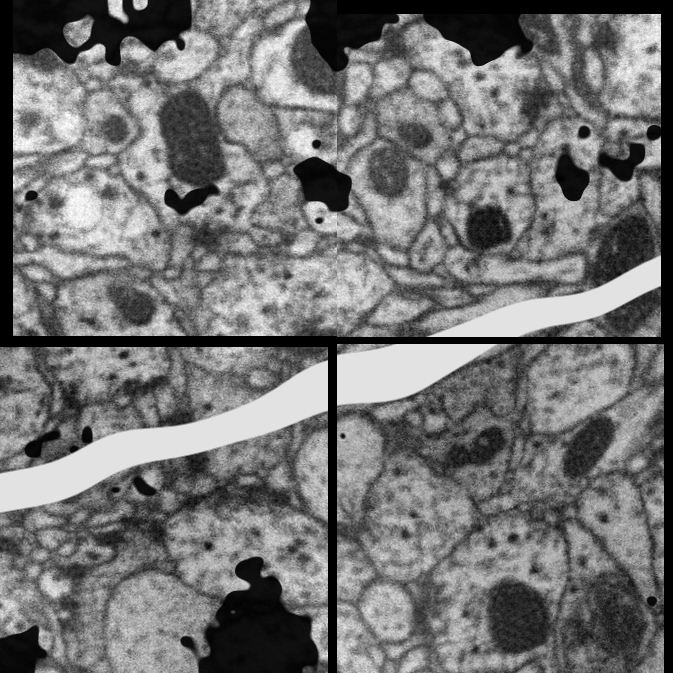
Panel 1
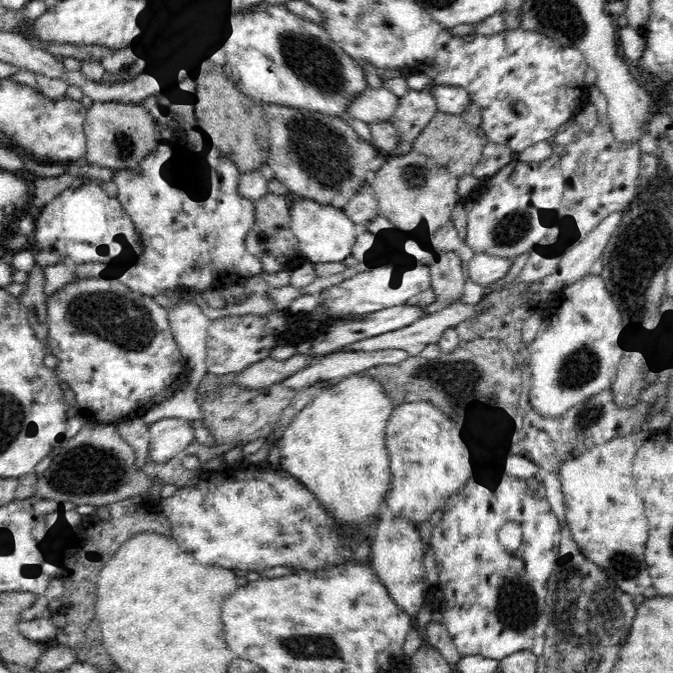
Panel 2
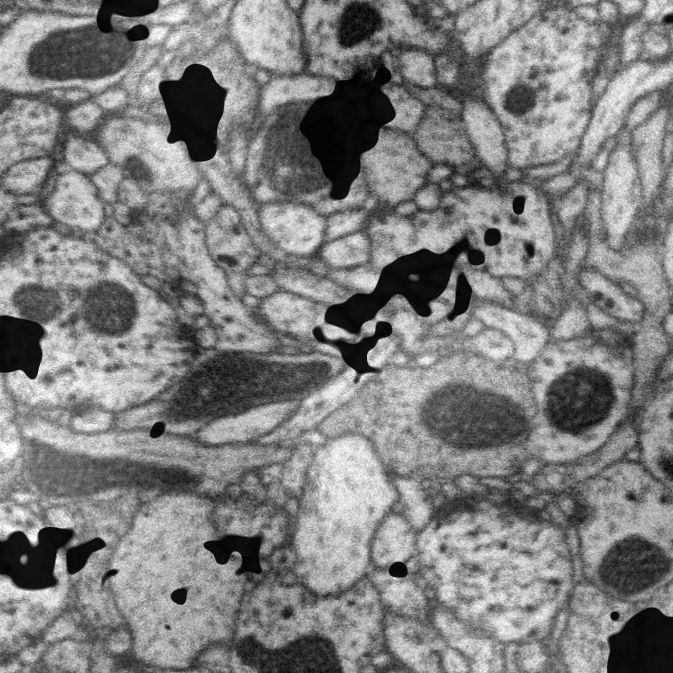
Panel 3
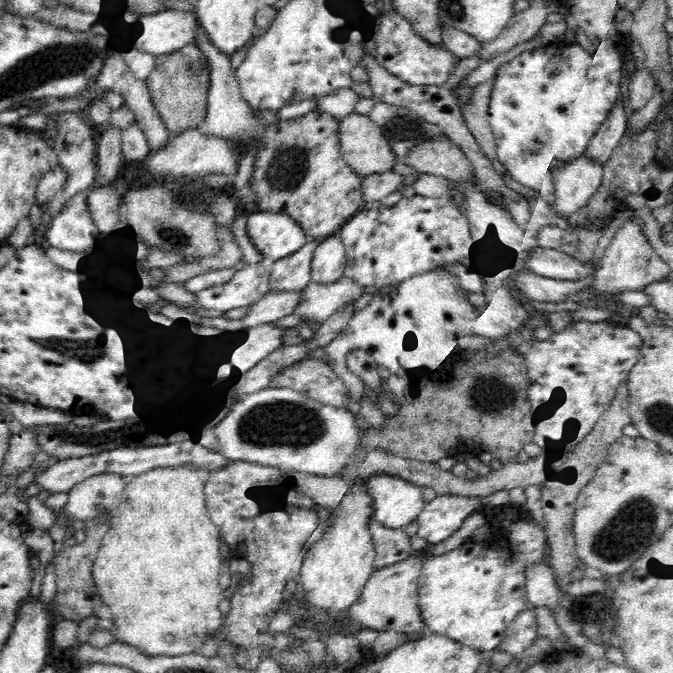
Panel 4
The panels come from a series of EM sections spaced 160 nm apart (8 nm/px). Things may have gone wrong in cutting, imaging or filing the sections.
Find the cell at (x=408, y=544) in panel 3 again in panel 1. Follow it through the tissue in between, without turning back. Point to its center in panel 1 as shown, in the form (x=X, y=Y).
(x=388, y=609)

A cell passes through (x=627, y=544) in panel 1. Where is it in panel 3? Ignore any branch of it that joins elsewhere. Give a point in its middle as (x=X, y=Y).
(x=628, y=520)

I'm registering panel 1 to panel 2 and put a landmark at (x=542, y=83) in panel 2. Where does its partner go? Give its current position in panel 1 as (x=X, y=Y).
(x=513, y=84)

